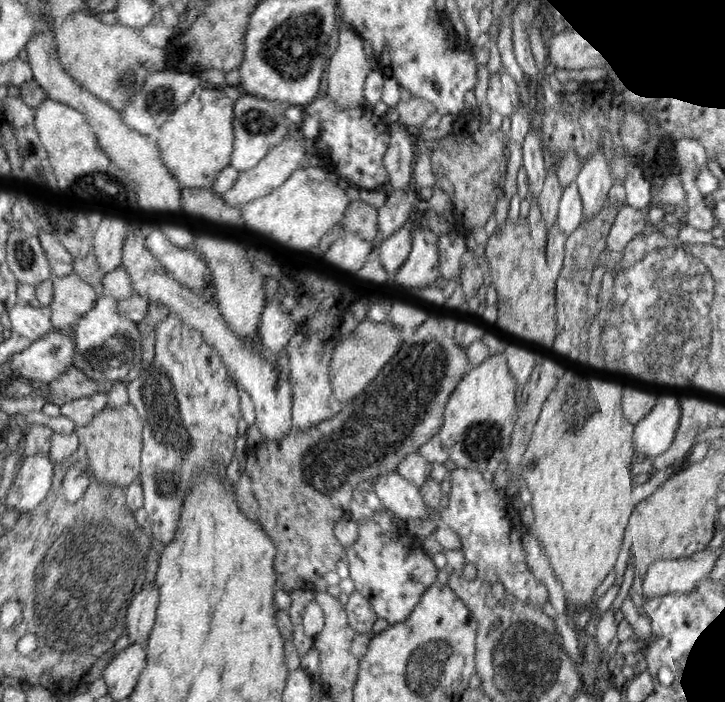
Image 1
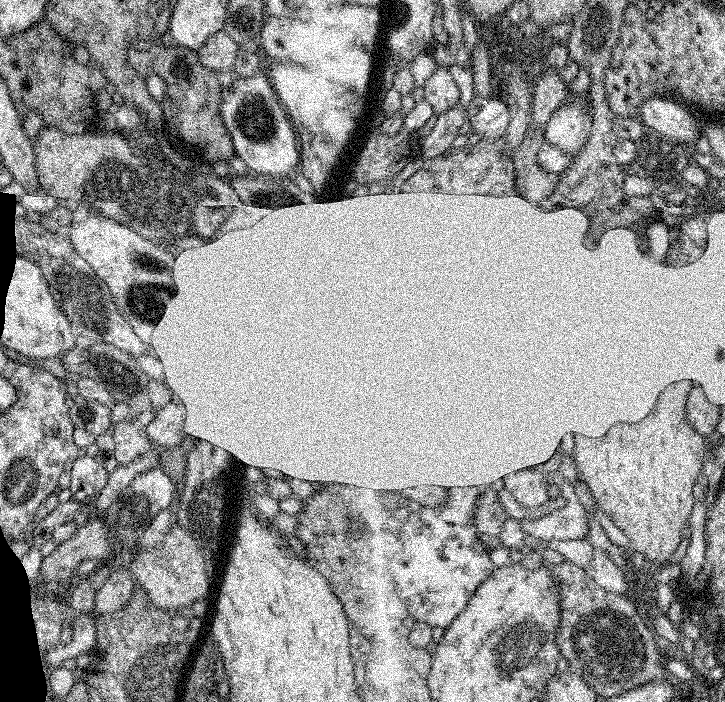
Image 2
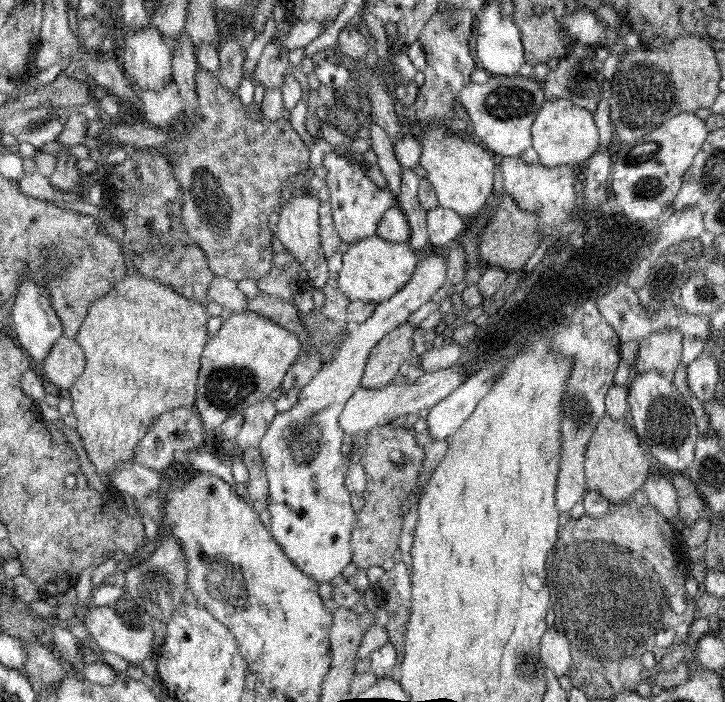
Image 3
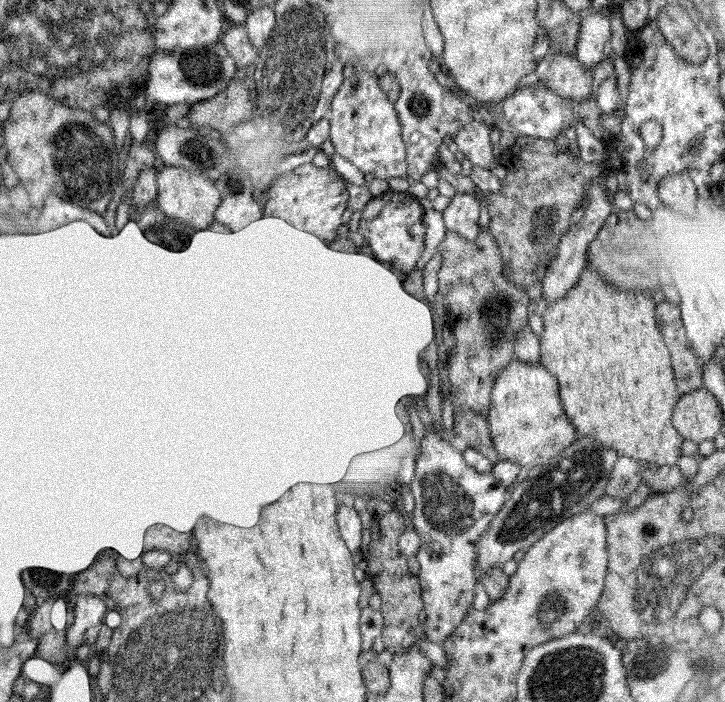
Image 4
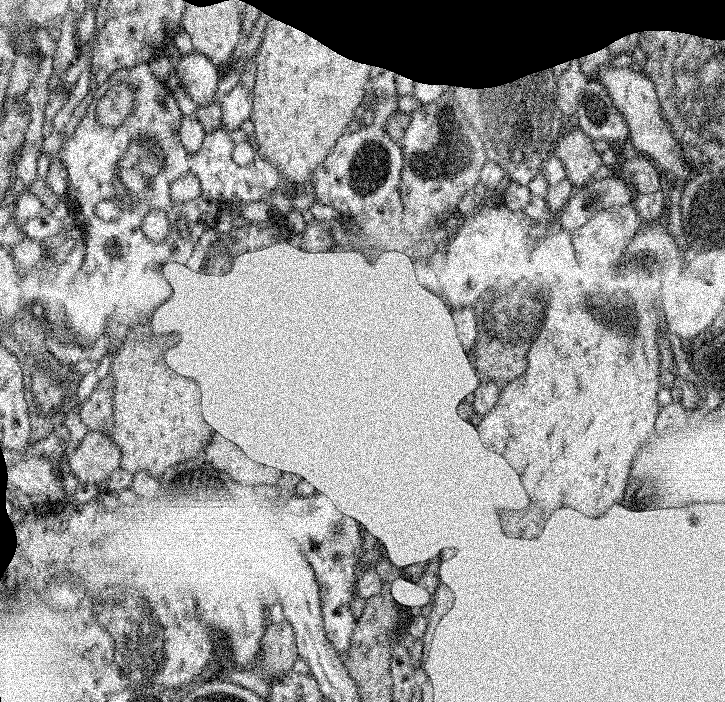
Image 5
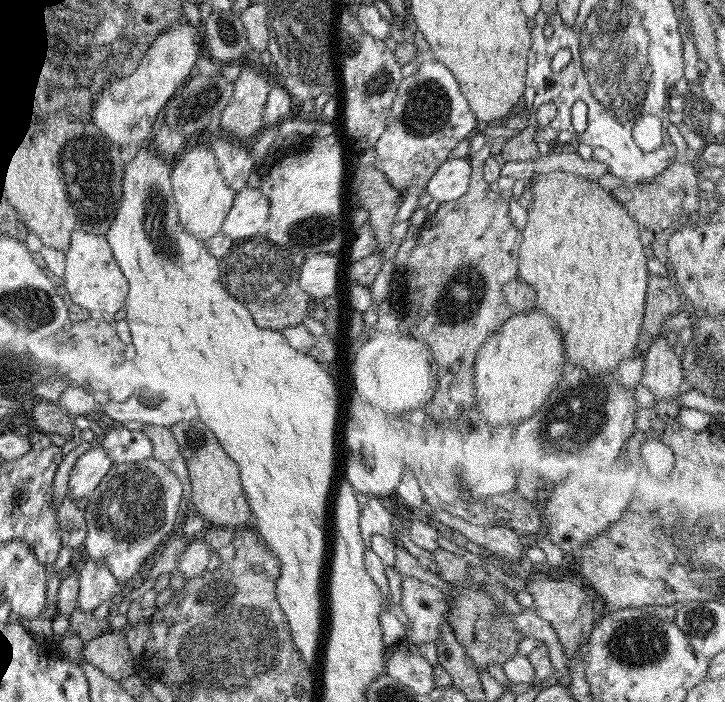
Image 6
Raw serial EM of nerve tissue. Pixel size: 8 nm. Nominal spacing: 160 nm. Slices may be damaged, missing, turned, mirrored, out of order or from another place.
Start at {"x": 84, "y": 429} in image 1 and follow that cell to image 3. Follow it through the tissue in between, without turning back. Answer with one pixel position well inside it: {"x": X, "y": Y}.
{"x": 613, "y": 466}

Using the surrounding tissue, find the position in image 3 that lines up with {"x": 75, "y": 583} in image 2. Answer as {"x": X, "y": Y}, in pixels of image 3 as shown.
{"x": 710, "y": 490}

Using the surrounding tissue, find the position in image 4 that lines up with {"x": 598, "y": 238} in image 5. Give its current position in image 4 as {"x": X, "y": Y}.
{"x": 200, "y": 198}

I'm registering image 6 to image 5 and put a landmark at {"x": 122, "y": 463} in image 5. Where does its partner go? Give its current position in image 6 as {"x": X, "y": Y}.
{"x": 641, "y": 374}

